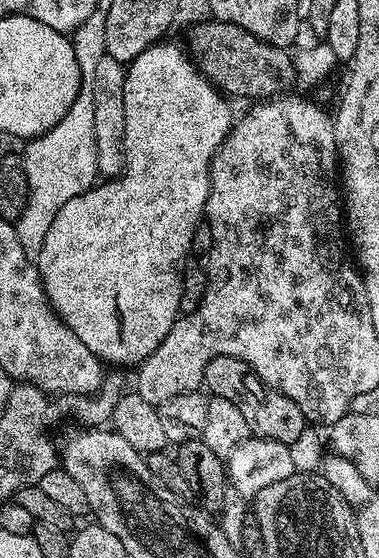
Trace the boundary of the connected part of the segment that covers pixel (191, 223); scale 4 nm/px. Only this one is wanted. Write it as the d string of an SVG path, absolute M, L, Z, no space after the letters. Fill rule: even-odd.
M157 42L150 45L146 50L142 50L142 54L138 54L138 58L134 58L132 63L127 65L125 74L125 146L127 156L124 171L118 178L97 183L90 190L78 194L78 198L70 198L70 202L66 202L66 206L62 206L62 210L58 210L58 218L54 218L54 222L50 222L46 242L42 242L42 254L38 261L40 277L44 283L44 293L48 296L52 309L56 311L57 316L64 321L70 330L74 330L74 334L78 334L78 338L82 338L82 342L86 342L88 349L108 366L124 366L120 364L139 366L143 364L147 356L154 354L154 350L158 350L162 338L166 338L166 334L170 334L174 322L181 315L180 303L182 302L186 268L184 259L192 252L194 230L198 230L198 226L205 219L204 207L210 194L212 159L216 151L222 146L222 142L228 136L228 131L232 129L234 123L232 108L227 104L229 101L226 99L225 93L213 86L200 73L195 60L181 45L180 49L176 44L164 43Z

